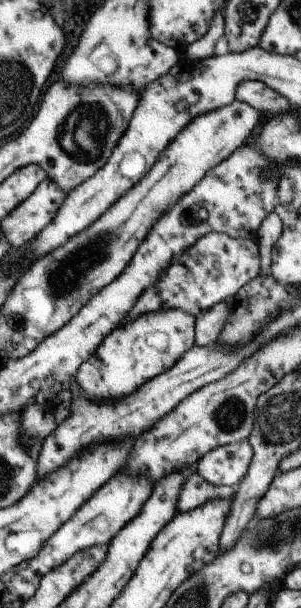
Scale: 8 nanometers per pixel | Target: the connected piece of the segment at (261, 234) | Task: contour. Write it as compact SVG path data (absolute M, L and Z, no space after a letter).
M275 212L269 213L259 225L253 238L258 250L260 260L260 274L270 272L270 254L273 245L281 234L283 225L279 216Z

